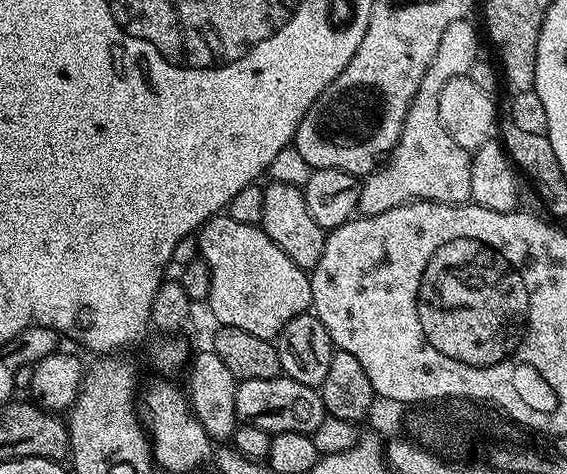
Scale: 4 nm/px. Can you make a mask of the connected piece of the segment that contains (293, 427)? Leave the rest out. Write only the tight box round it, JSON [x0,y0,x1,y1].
[237,375,329,435]

